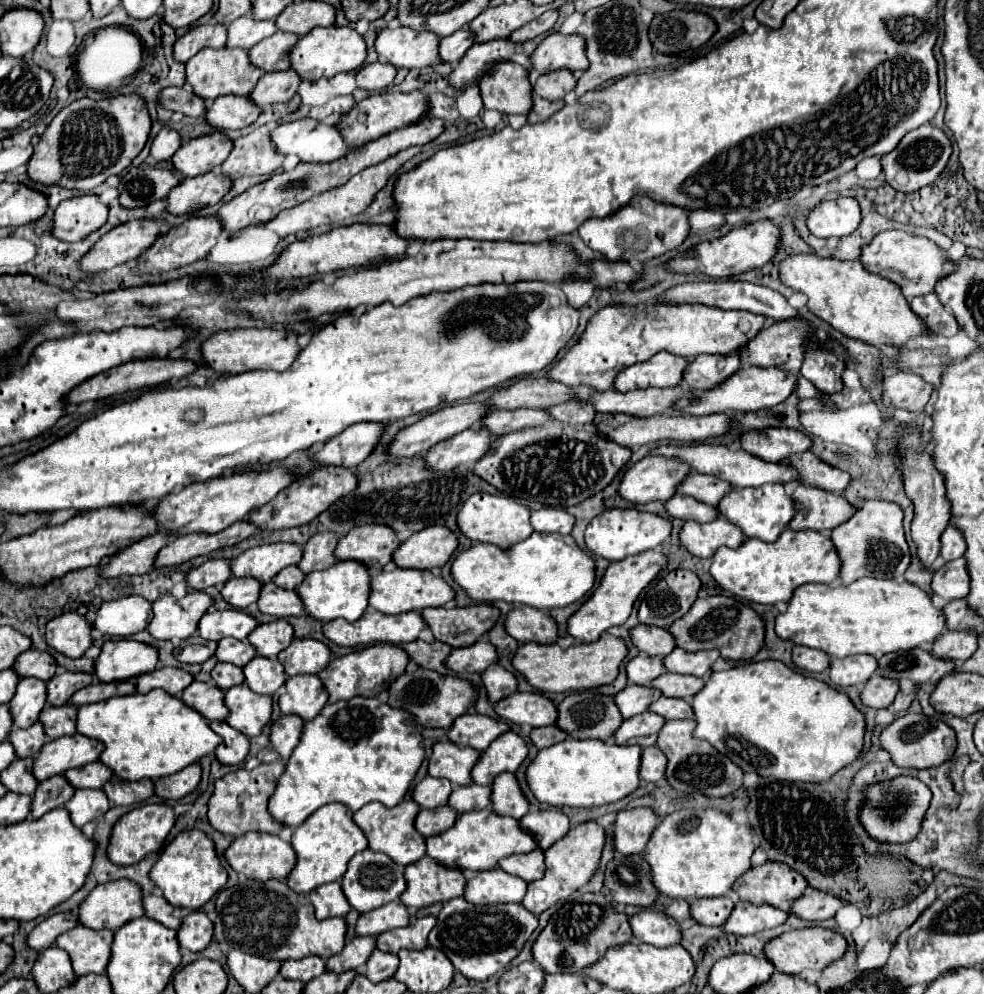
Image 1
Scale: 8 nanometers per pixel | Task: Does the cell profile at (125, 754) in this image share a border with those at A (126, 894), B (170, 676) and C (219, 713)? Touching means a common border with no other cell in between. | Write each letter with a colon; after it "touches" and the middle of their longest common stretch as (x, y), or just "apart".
A: apart
B: touches (161, 690)
C: touches (193, 708)

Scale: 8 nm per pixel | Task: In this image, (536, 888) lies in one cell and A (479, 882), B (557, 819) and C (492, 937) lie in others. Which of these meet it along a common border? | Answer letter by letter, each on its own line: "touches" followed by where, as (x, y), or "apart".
A: touches (525, 893)
B: touches (558, 839)
C: touches (528, 910)

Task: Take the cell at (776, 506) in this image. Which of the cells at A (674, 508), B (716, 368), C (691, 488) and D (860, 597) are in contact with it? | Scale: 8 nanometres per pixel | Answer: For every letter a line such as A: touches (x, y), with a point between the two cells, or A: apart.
A: touches (717, 510)
B: apart
C: touches (724, 496)
D: apart

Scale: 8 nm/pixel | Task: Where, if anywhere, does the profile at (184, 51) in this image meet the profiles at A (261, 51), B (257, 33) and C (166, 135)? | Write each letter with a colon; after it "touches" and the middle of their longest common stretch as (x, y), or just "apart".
A: apart
B: touches (226, 35)
C: apart

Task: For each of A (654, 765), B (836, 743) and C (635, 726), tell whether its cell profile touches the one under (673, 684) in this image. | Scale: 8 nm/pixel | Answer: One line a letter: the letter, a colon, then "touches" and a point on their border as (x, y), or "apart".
A: apart
B: touches (698, 690)
C: apart

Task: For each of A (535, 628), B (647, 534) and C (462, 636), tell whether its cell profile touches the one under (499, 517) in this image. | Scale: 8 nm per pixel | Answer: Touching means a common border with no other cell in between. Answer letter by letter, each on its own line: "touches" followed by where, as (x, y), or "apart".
A: apart
B: apart
C: apart

